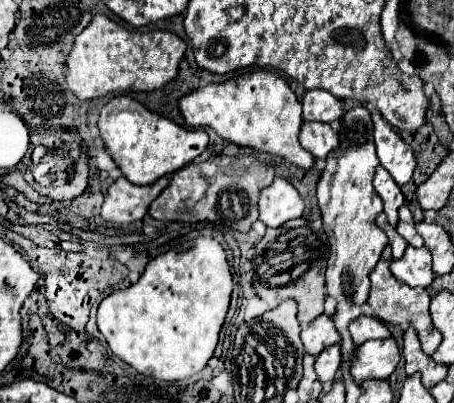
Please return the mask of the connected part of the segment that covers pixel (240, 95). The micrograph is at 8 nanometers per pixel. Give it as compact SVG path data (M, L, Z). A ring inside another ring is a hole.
M254 71L224 83L212 83L196 89L180 99L180 111L190 127L212 127L230 143L284 157L304 171L314 167L314 155L310 155L298 141L302 127L302 103L288 83L274 73Z

